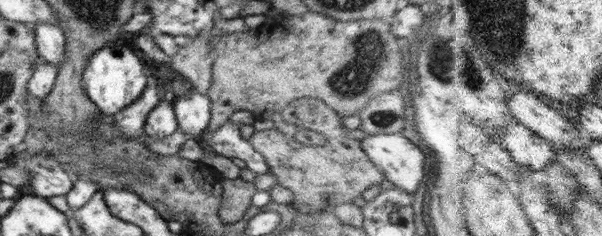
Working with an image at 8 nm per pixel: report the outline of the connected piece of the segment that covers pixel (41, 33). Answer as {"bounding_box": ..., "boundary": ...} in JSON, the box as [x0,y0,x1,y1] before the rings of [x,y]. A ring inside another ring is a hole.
{"bounding_box":[33,22,66,68],"boundary":[[[51,22],[33,23],[36,53],[39,57],[60,68],[66,48],[65,33],[59,25]]]}

